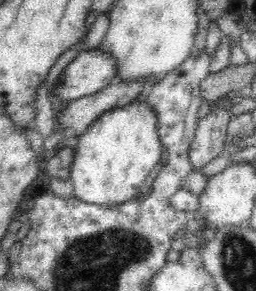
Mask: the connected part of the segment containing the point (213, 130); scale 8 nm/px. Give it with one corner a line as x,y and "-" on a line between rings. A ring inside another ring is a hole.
219,107
203,119
198,120
196,135
189,149
192,170
201,171
208,162
221,154
226,154
229,111

